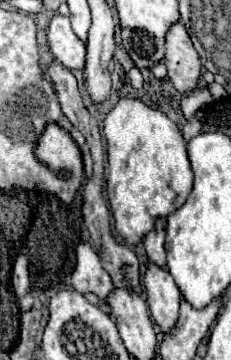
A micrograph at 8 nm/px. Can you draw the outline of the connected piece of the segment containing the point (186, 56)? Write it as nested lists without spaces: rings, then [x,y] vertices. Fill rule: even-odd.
[[[174,23],[166,35],[166,69],[178,93],[188,93],[198,85],[202,63],[182,23]]]

